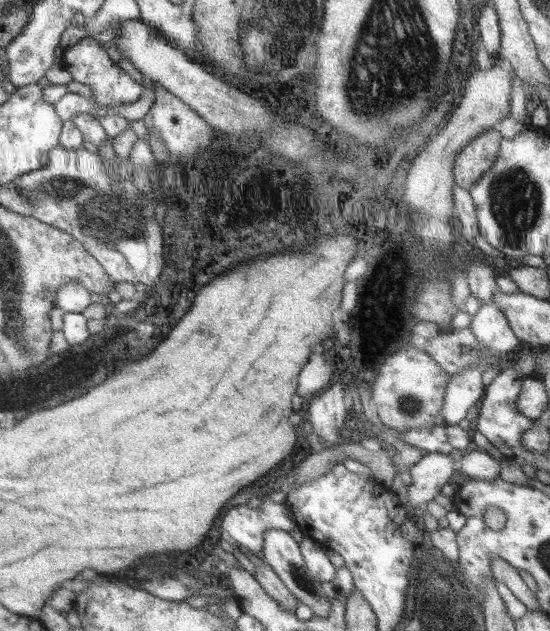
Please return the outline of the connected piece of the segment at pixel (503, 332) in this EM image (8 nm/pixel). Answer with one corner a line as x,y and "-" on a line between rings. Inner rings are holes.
494,303
483,305
478,310
472,318
470,329
490,354
506,355
520,343
506,315

